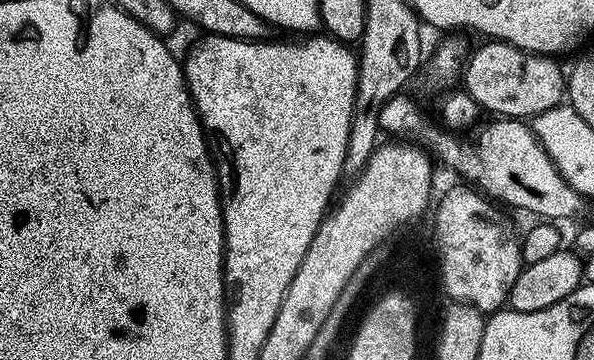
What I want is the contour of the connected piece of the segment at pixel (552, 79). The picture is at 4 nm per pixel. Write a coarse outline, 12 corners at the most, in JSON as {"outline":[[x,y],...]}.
{"outline":[[491,39],[461,83],[484,112],[532,119],[562,104],[552,56]]}

